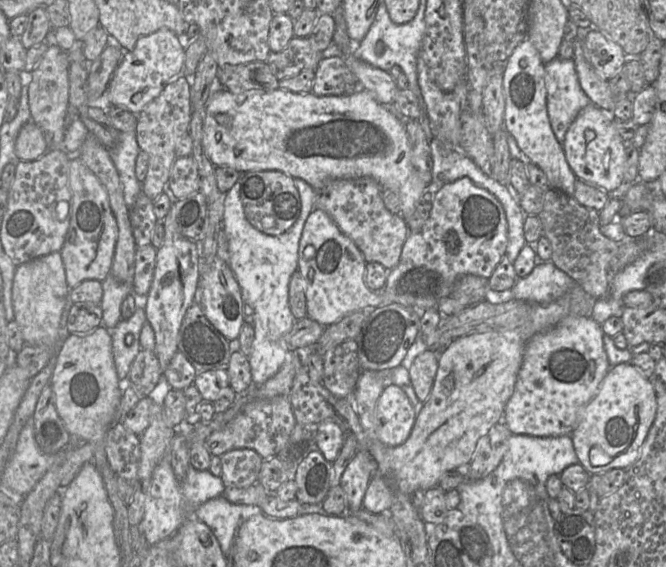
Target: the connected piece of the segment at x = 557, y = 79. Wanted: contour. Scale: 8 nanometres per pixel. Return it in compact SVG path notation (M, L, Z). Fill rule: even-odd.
M555 58L545 64L547 110L552 130L563 145L567 130L591 100L583 91L573 59Z

